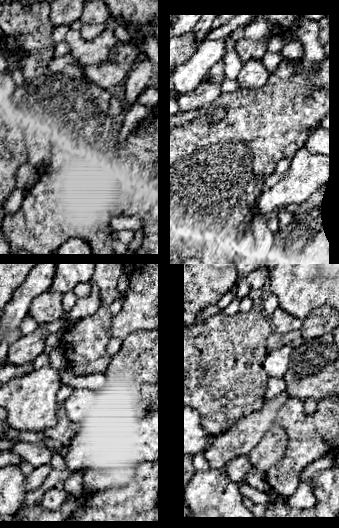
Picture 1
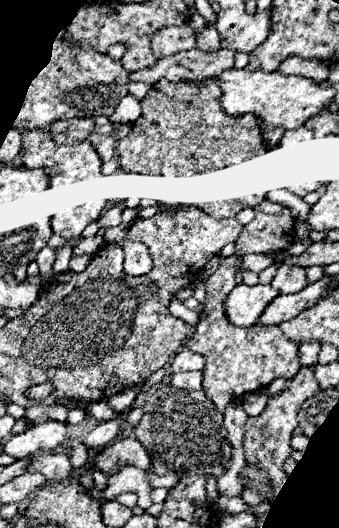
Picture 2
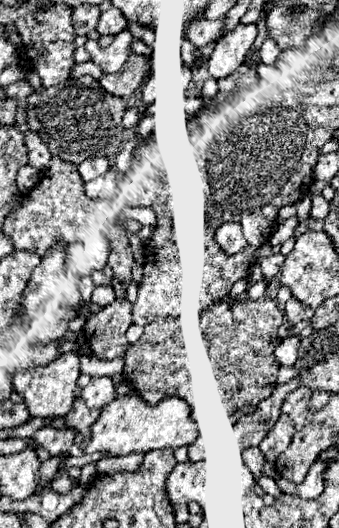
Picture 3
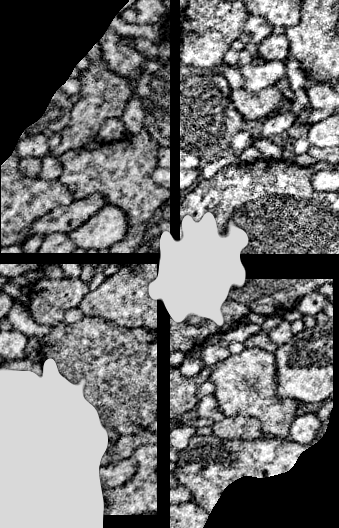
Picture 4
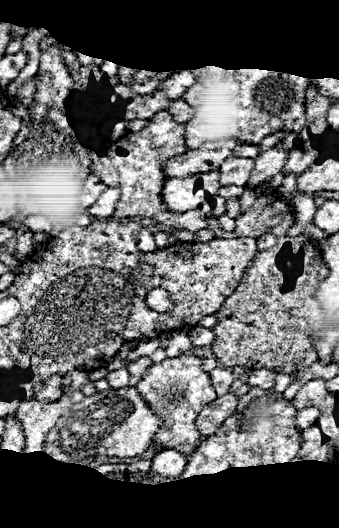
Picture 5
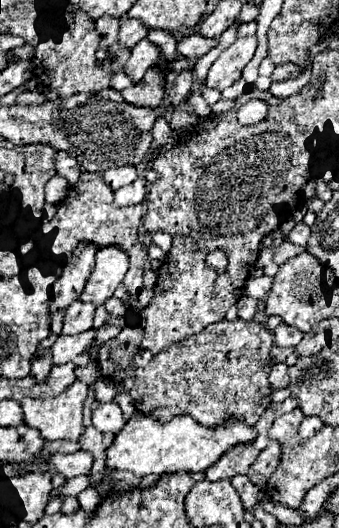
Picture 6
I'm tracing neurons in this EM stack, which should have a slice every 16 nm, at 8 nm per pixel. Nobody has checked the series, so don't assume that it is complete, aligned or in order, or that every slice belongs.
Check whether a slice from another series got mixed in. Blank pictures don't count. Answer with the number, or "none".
none

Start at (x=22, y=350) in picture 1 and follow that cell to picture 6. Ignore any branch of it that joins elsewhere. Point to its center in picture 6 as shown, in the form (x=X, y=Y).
(x=68, y=348)

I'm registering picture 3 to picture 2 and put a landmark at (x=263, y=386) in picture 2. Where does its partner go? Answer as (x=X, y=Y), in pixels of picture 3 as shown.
(x=25, y=197)

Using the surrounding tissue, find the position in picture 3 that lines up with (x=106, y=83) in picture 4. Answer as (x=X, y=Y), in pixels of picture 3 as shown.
(x=0, y=142)

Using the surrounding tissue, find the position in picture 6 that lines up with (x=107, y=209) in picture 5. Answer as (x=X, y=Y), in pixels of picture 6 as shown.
(x=135, y=196)

